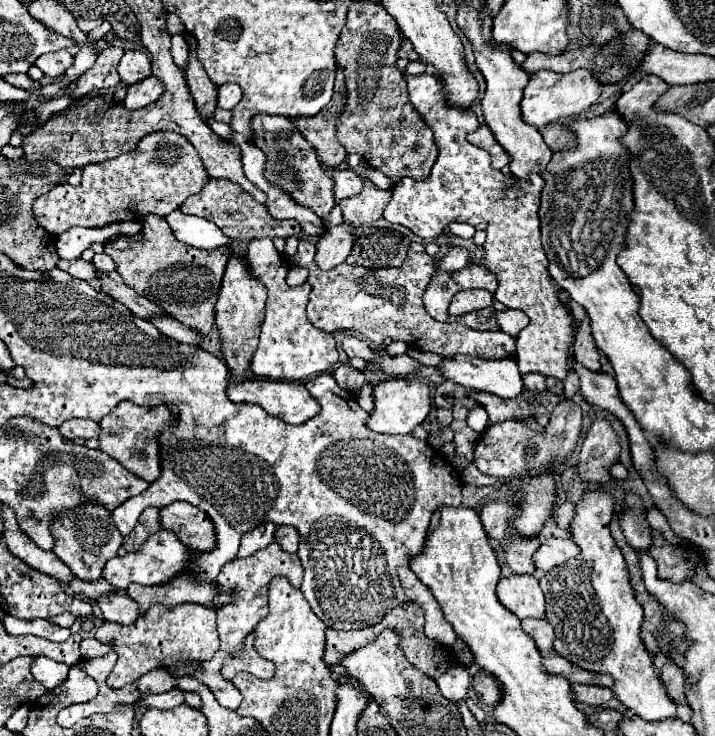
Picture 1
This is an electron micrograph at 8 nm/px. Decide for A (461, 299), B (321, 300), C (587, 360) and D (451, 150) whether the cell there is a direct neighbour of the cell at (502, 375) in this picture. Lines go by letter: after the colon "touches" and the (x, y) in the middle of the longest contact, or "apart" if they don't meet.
A: apart
B: touches (479, 357)
C: apart
D: touches (517, 368)

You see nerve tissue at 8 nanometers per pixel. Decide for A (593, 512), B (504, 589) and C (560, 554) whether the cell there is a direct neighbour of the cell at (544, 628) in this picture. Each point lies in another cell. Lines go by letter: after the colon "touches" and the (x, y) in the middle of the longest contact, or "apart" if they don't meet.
A: touches (553, 632)
B: touches (532, 617)
C: apart

